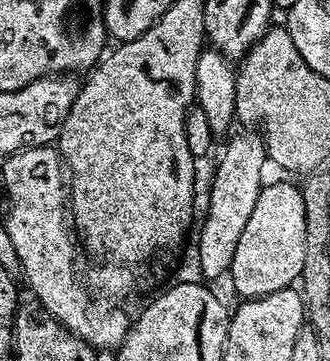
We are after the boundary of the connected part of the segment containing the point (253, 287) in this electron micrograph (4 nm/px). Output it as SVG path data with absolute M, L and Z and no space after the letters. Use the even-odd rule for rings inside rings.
M275 180L272 184L271 181L264 183L261 194L257 198L257 206L253 206L253 214L249 214L249 223L241 234L241 242L237 242L237 250L233 250L229 281L231 280L239 298L260 300L262 296L292 287L302 277L304 266L305 200L302 187L298 183L290 184L287 180Z

